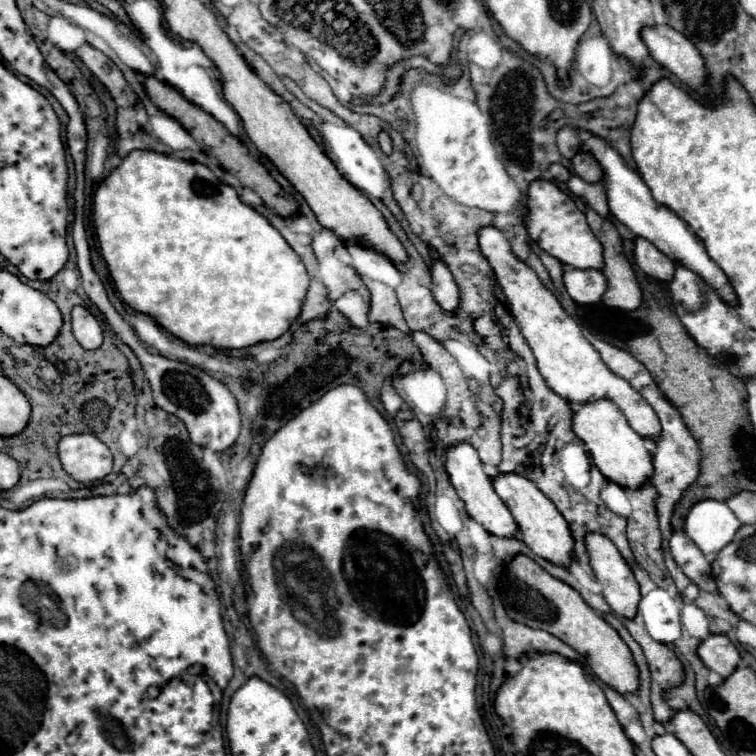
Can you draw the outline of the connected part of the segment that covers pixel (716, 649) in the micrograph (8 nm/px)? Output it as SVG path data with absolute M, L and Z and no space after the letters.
M713 634L699 646L699 658L707 668L727 678L739 666L741 654L725 634Z

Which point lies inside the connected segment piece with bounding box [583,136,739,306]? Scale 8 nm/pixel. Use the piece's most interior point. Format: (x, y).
(630, 200)

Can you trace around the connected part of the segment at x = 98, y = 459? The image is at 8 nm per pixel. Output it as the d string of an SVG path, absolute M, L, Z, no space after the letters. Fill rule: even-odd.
M69 434L59 440L59 458L65 472L77 482L105 478L113 468L111 450L93 434Z

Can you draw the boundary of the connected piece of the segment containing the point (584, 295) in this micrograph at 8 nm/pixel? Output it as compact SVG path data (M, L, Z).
M565 270L565 288L577 304L601 304L607 290L607 278L599 270Z

